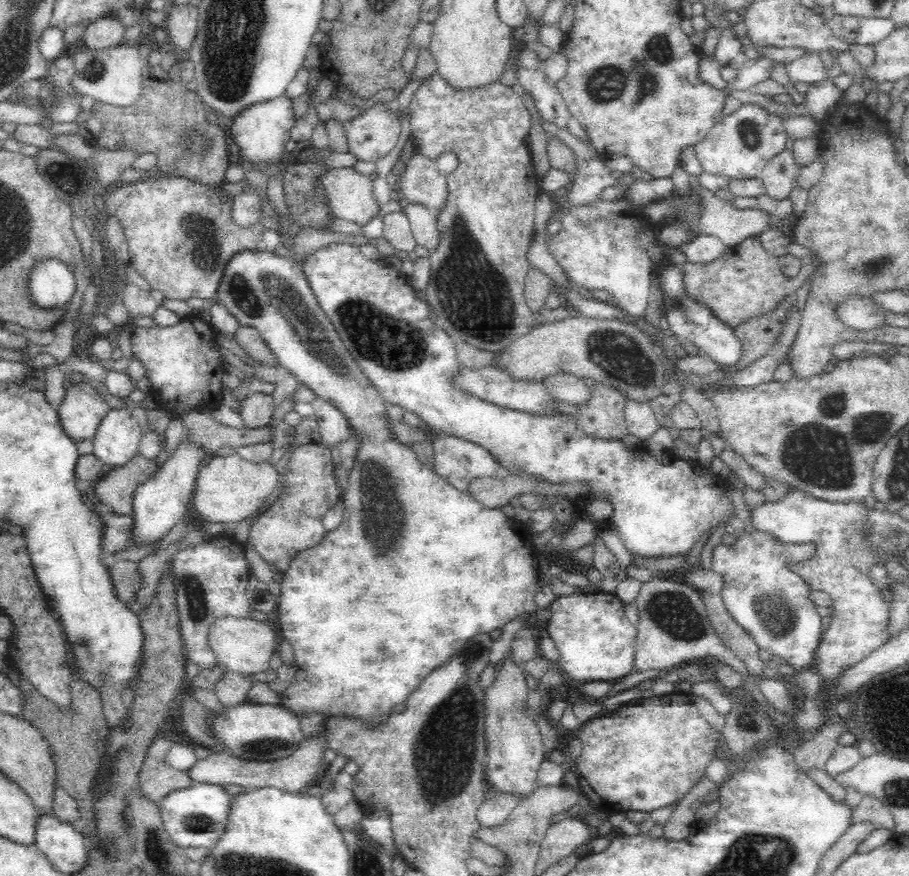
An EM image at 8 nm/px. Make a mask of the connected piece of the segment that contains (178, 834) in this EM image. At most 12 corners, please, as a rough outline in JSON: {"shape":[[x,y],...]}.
{"shape":[[194,781],[159,802],[180,848],[212,849],[225,837],[233,797]]}

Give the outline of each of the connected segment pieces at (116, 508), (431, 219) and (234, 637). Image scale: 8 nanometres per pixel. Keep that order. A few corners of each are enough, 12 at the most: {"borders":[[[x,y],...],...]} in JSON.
{"borders":[[[138,453],[96,481],[95,496],[132,515],[135,490],[158,468]],[[421,205],[404,210],[417,244],[438,248],[438,214]],[[216,618],[207,643],[219,666],[264,672],[280,644],[266,622]]]}

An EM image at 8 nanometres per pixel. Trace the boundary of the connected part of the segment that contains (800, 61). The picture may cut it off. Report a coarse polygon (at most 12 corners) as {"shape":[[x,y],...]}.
{"shape":[[818,53],[784,66],[792,83],[812,86],[828,78]]}

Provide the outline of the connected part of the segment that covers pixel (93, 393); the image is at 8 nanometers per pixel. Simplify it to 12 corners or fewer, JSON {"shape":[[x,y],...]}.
{"shape":[[90,384],[65,390],[59,417],[74,441],[93,438],[111,407]]}

